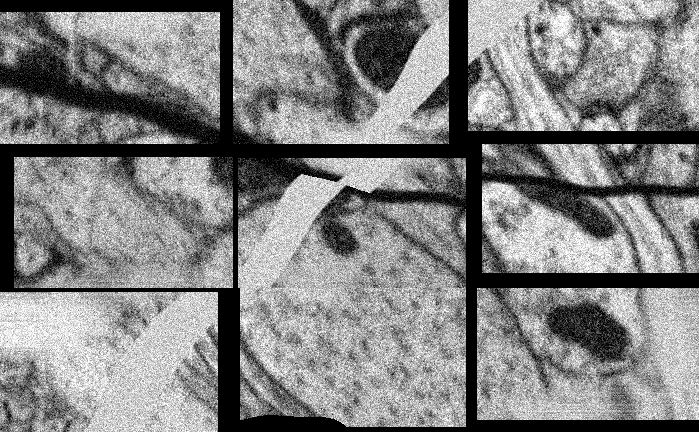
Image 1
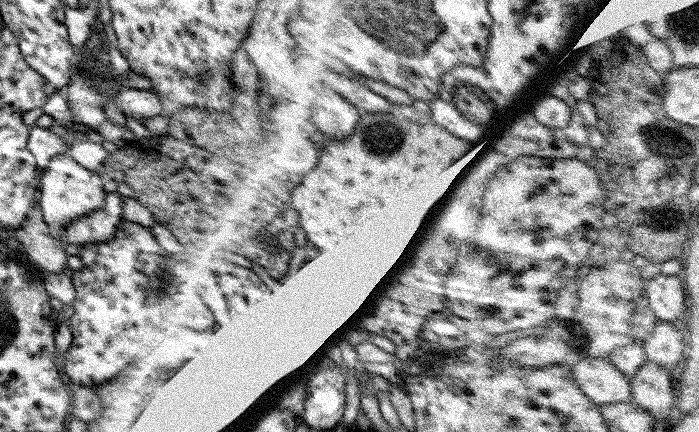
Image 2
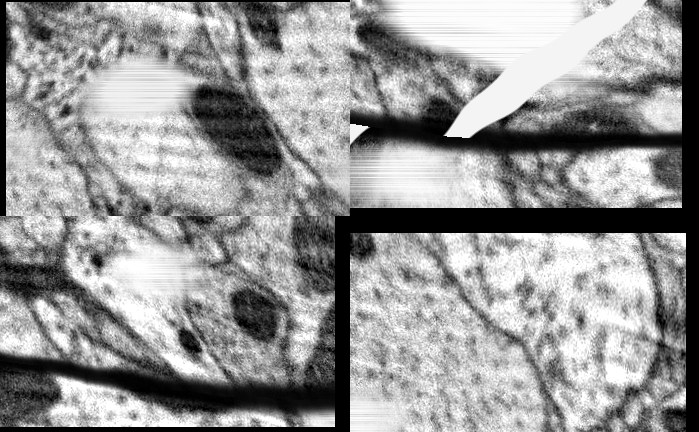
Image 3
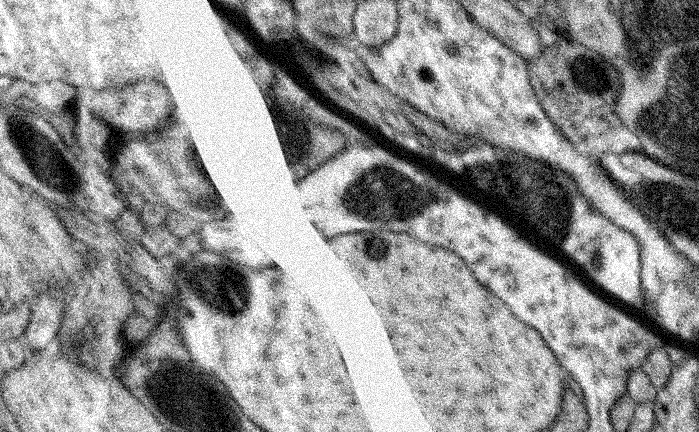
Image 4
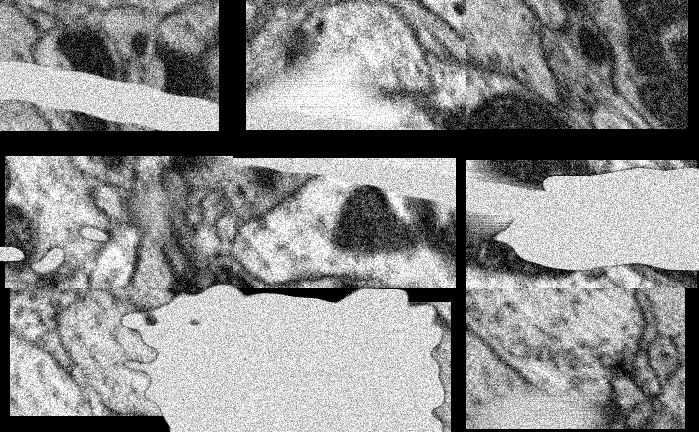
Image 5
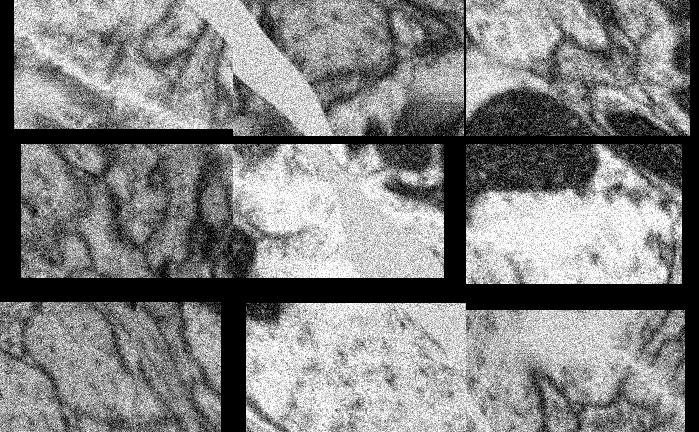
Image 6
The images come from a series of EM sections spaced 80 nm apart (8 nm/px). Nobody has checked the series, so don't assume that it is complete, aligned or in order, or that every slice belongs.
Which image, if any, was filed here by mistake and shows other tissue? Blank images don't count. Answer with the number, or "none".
2

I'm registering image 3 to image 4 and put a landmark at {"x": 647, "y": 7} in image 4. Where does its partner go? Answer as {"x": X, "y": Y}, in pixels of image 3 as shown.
{"x": 310, "y": 247}

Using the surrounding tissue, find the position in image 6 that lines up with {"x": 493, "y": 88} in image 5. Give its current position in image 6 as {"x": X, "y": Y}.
{"x": 499, "y": 89}

